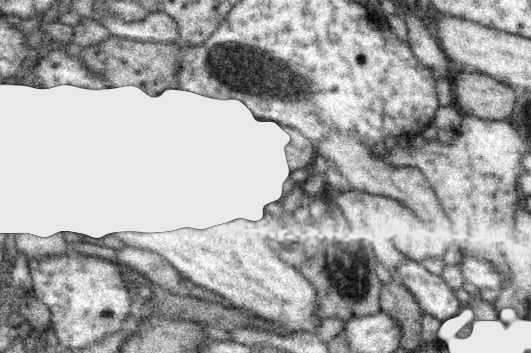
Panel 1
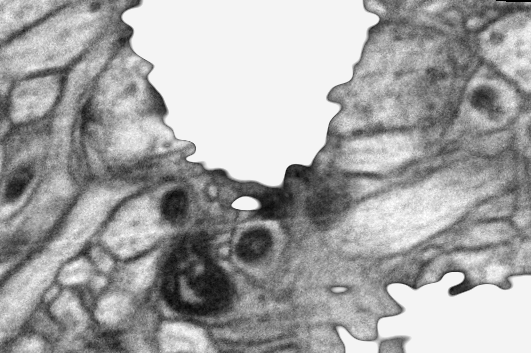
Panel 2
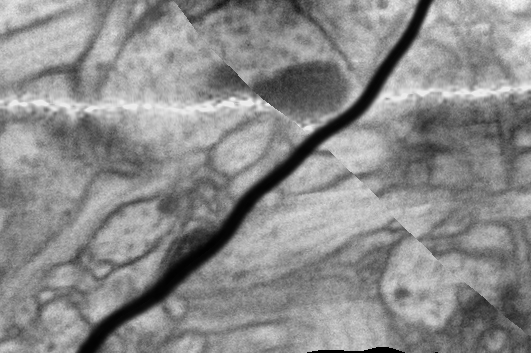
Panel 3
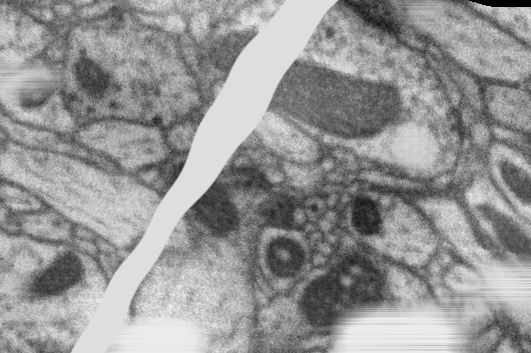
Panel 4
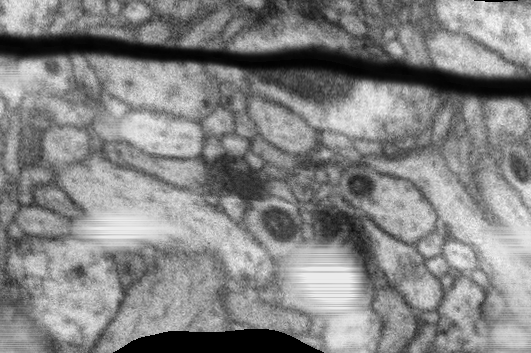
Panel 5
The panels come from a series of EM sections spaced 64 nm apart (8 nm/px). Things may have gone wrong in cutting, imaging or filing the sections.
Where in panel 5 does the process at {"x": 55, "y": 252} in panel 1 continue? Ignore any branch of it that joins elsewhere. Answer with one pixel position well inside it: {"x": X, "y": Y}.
{"x": 33, "y": 220}

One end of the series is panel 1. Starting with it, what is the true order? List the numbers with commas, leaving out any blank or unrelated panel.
1, 3, 5, 2, 4

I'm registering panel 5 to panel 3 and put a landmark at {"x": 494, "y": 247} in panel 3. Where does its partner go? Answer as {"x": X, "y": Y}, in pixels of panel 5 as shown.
{"x": 28, "y": 234}

